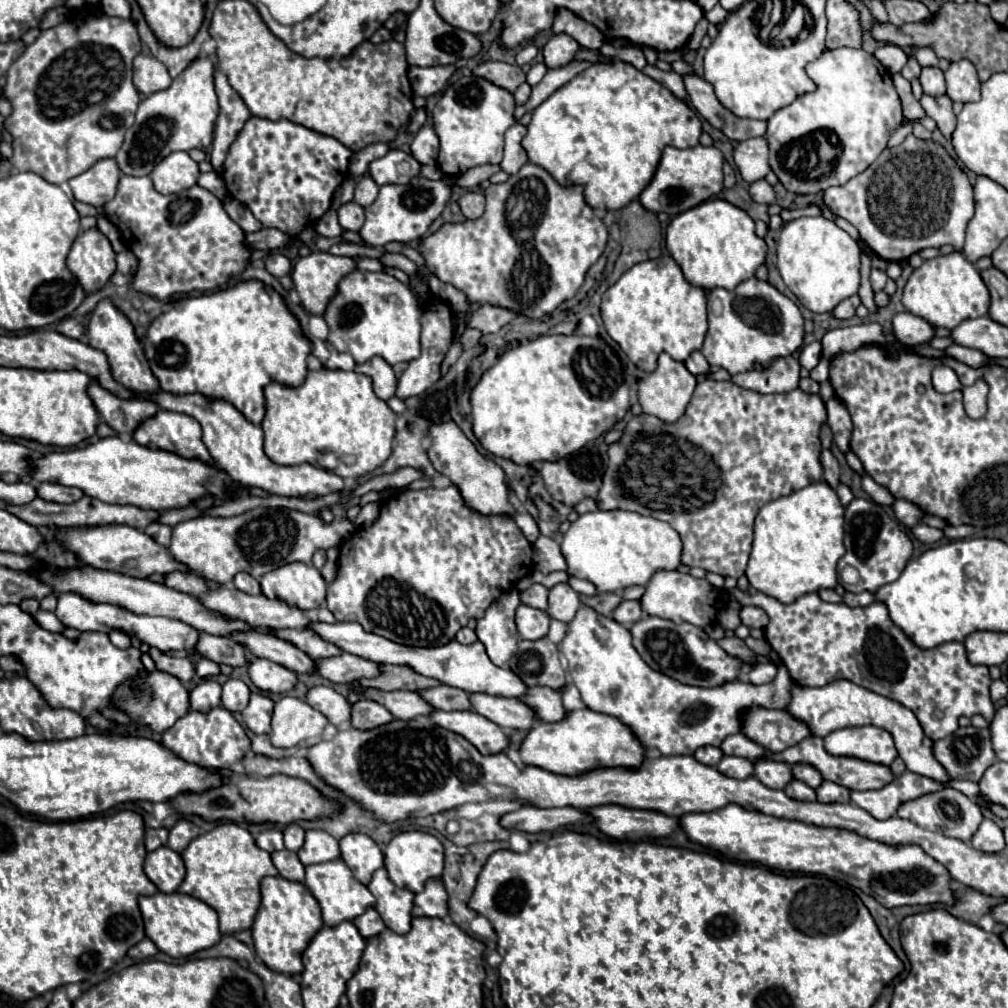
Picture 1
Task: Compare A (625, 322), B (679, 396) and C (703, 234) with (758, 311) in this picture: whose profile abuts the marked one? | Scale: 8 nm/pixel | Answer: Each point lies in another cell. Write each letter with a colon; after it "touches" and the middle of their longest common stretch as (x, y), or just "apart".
A: touches (707, 320)
B: apart
C: touches (731, 289)

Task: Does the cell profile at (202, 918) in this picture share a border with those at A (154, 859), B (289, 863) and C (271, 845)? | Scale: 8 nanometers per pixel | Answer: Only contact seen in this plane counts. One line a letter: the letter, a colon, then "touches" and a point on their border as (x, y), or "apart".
A: touches (167, 893)
B: apart
C: apart

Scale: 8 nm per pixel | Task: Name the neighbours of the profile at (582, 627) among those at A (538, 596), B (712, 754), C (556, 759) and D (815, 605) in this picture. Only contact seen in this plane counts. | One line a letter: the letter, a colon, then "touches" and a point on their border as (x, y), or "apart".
A: apart
B: touches (705, 745)
C: touches (619, 722)
D: touches (788, 672)

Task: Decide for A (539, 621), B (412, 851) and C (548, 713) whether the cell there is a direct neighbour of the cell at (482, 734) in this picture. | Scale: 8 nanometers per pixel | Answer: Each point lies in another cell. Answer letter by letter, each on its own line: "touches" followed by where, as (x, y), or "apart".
A: apart
B: apart
C: apart

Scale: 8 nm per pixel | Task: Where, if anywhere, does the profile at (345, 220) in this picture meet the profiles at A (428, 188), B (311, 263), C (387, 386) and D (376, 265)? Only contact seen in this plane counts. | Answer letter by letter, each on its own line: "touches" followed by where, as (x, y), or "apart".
A: touches (364, 220)
B: apart
C: apart
D: apart

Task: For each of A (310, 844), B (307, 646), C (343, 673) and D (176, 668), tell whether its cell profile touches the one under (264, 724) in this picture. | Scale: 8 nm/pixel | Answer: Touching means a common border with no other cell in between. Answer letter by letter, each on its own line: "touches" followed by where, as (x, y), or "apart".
A: apart
B: apart
C: apart
D: apart

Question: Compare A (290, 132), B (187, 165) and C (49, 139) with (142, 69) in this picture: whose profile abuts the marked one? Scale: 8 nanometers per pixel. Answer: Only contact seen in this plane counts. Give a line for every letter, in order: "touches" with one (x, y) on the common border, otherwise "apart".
A: apart
B: apart
C: touches (131, 74)

